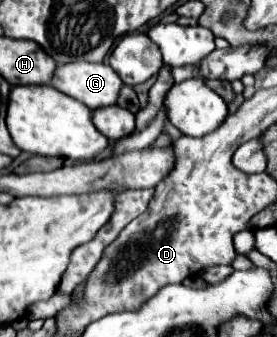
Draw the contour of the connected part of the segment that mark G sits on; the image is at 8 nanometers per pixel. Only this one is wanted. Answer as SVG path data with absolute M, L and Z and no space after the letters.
M67 63L59 65L51 81L61 93L79 99L89 109L115 105L123 89L121 77L107 63Z

